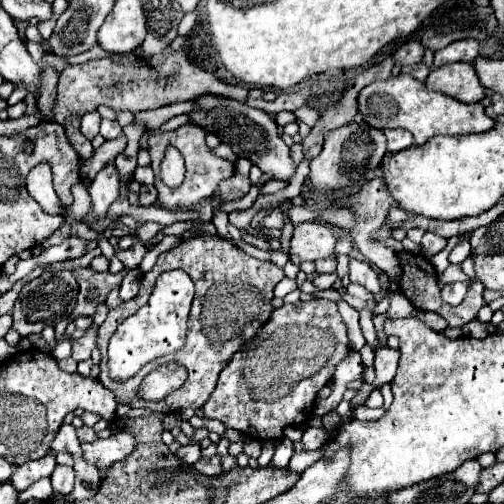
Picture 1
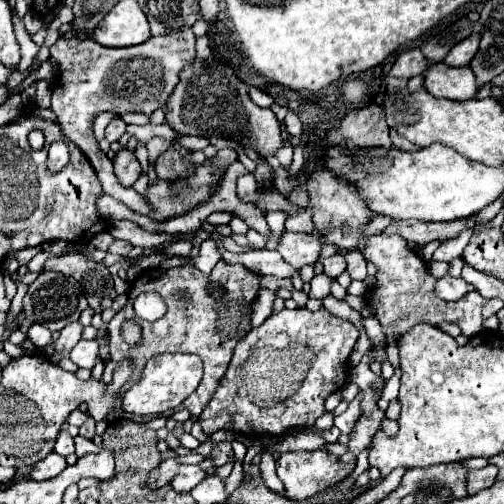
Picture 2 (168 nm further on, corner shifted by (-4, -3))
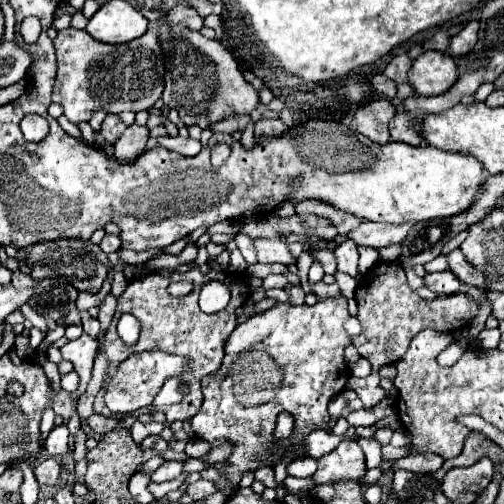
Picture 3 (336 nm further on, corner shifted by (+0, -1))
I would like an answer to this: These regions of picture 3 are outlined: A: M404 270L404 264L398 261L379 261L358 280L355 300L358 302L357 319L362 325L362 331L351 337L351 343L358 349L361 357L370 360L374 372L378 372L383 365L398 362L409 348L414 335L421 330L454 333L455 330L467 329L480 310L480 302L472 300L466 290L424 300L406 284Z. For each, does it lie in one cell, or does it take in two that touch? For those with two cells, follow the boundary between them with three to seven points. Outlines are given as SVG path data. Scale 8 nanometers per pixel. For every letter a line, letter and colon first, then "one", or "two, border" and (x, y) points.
A: one

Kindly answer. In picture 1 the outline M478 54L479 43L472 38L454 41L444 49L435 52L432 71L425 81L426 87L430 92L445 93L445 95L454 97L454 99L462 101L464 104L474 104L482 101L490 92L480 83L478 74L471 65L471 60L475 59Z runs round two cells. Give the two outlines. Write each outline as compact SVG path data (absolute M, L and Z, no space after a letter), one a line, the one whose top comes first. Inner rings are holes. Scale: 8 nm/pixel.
M461 39L454 41L435 52L433 57L433 68L442 67L449 63L466 62L471 63L479 54L479 43L475 39Z
M466 62L432 68L425 85L430 92L445 93L464 104L480 102L490 94L480 83L473 65Z

